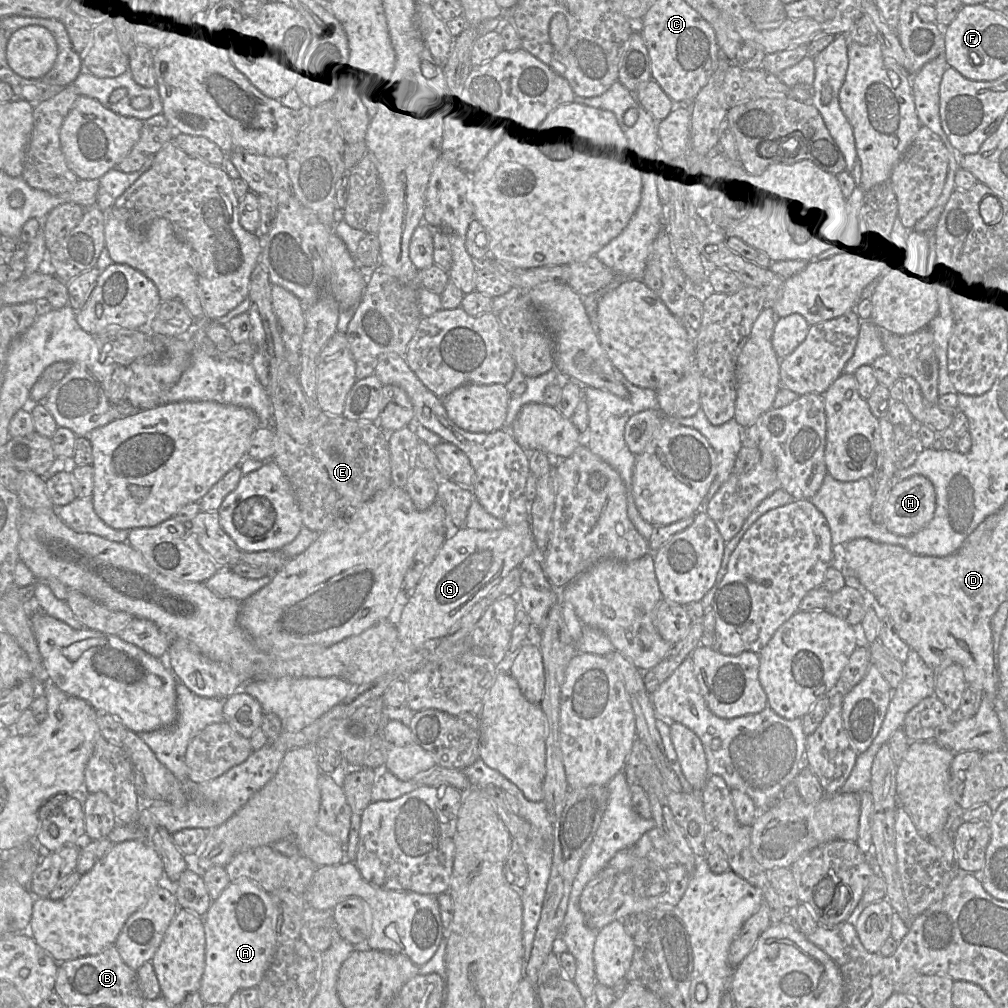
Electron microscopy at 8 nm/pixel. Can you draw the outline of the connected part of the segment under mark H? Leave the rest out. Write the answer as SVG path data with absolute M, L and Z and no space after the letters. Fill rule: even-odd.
M926 477L895 481L884 506L883 525L897 535L912 535L931 521L935 508L935 489Z

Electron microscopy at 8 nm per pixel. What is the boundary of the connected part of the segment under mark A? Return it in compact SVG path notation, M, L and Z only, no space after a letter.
M241 879L236 882L231 882L220 894L220 896L213 900L210 908L203 917L204 928L205 928L205 938L206 938L206 947L205 947L205 969L201 979L201 986L199 988L199 993L205 1002L205 1004L223 1004L227 1005L233 995L239 990L256 987L262 981L265 976L266 971L268 970L276 949L279 945L277 936L276 936L276 908L271 899L271 895L263 890L259 885L249 879Z

